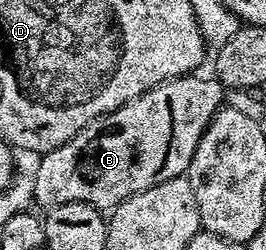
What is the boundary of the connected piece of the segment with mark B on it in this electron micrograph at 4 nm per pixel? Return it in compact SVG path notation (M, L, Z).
M200 76L181 77L160 84L145 92L137 100L123 105L118 112L103 116L88 124L76 138L44 157L37 172L37 192L50 206L62 204L91 204L102 210L116 210L132 196L148 188L182 179L193 165L199 142L209 131L219 111L226 103L227 90L218 79L207 80Z

